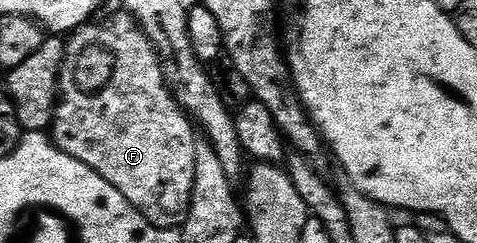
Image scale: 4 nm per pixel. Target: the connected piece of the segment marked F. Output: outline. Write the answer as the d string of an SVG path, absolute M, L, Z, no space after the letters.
M122 16L104 25L80 25L66 38L49 137L65 155L85 163L85 167L117 187L117 191L125 195L125 199L138 213L149 217L155 225L171 227L180 215L186 214L191 203L195 178L196 130L191 118L180 109L167 88L159 57L151 41L130 16Z

